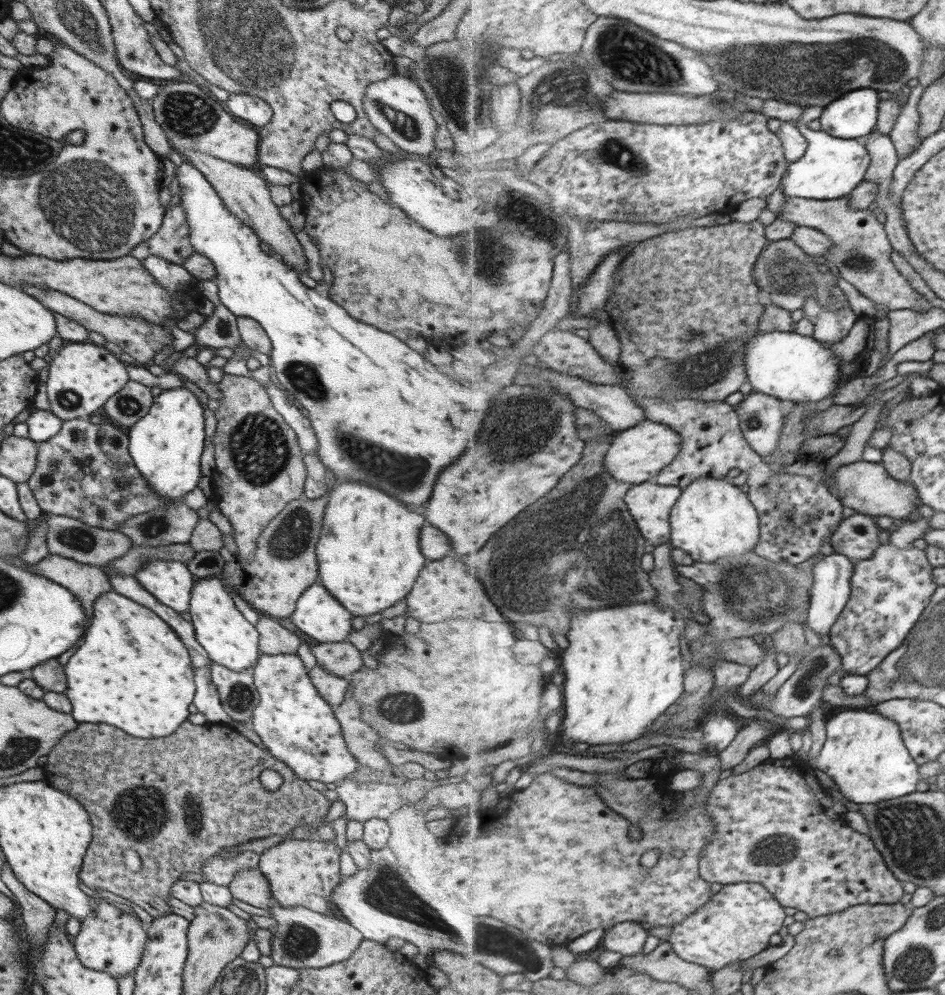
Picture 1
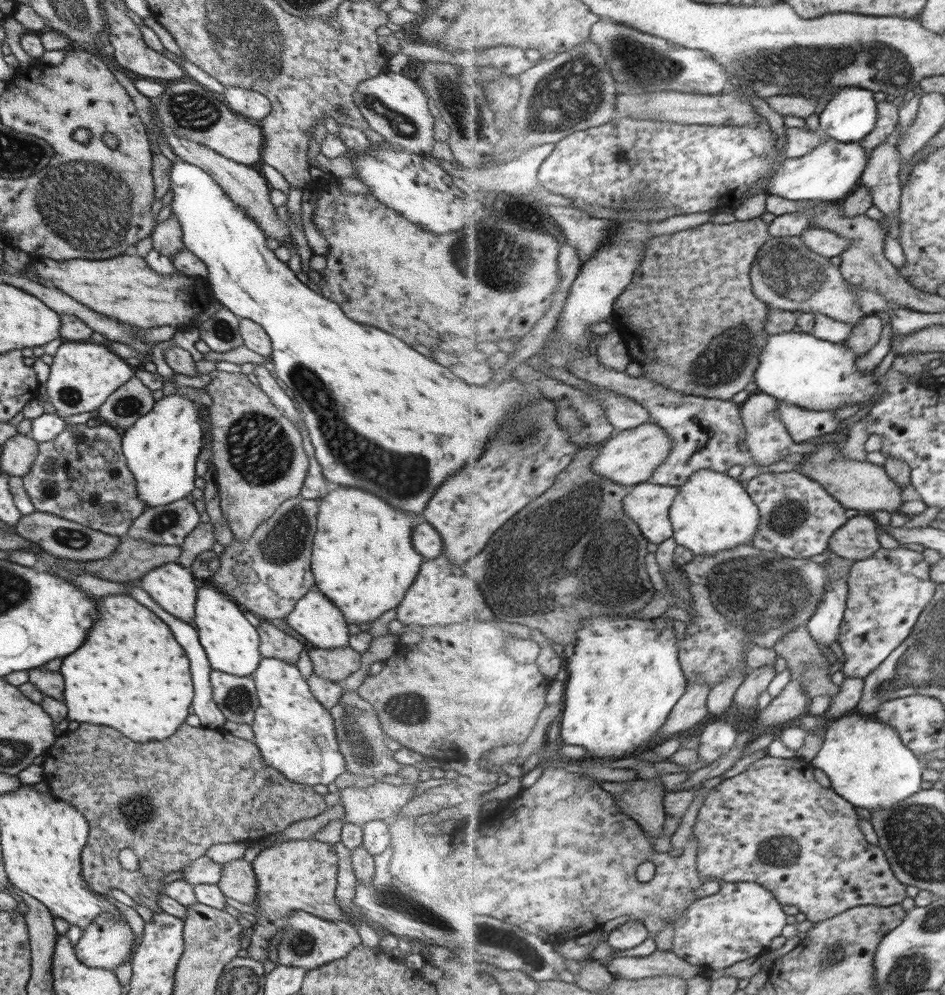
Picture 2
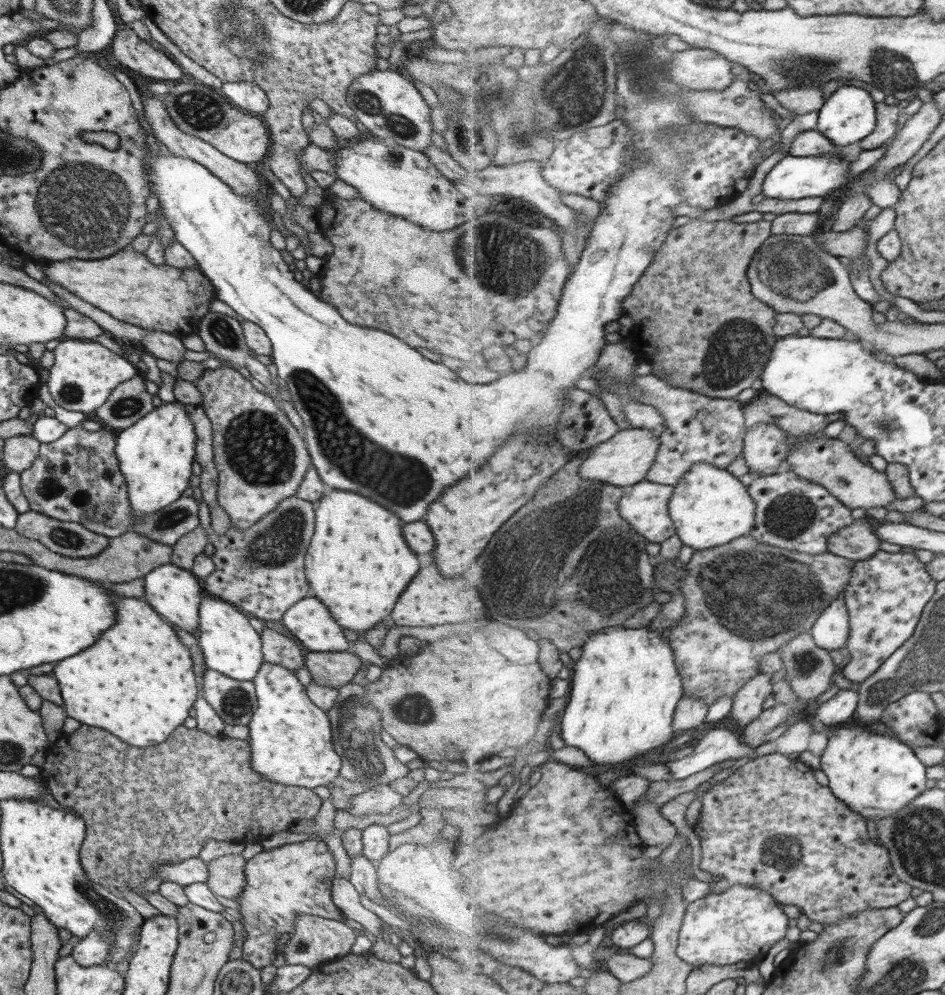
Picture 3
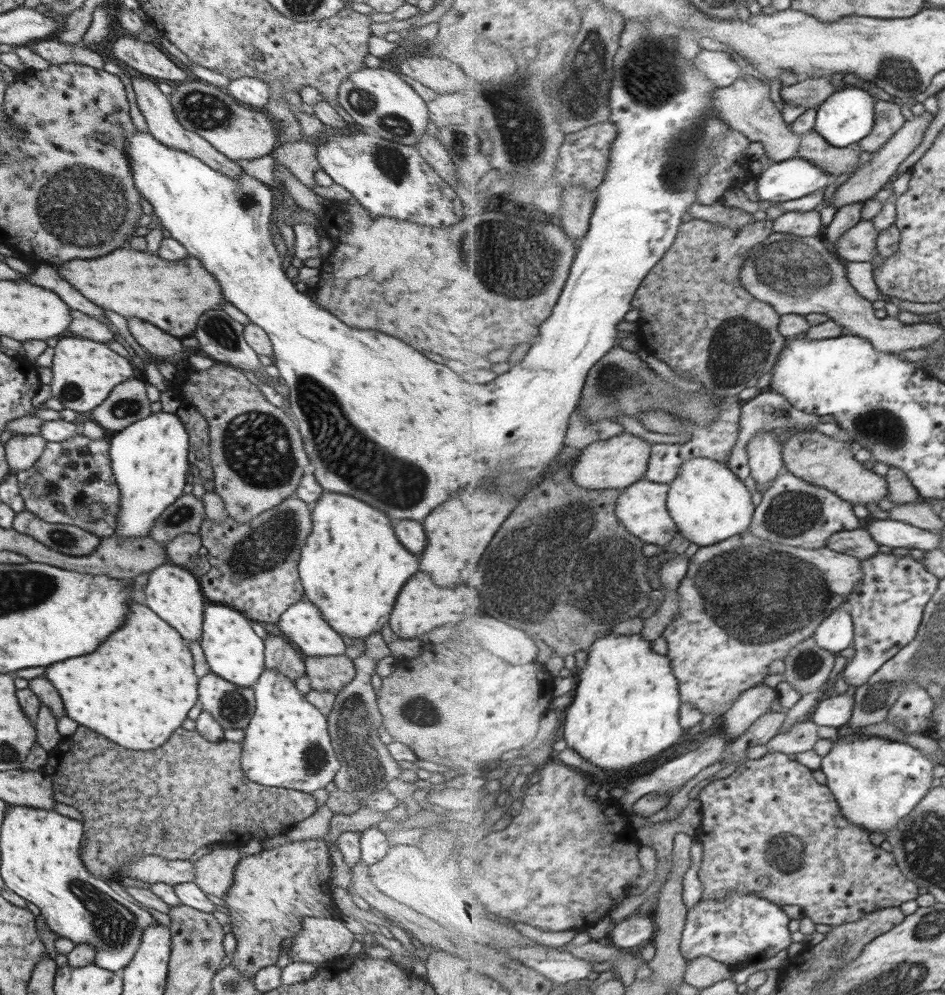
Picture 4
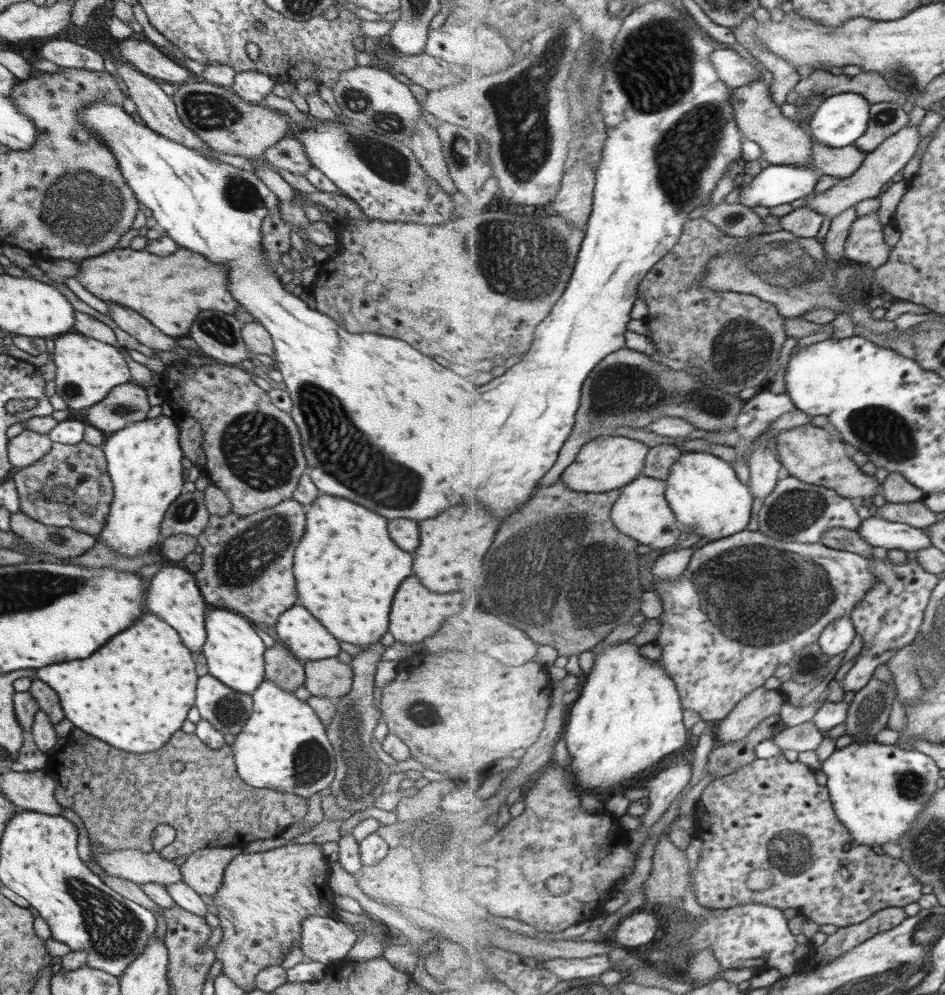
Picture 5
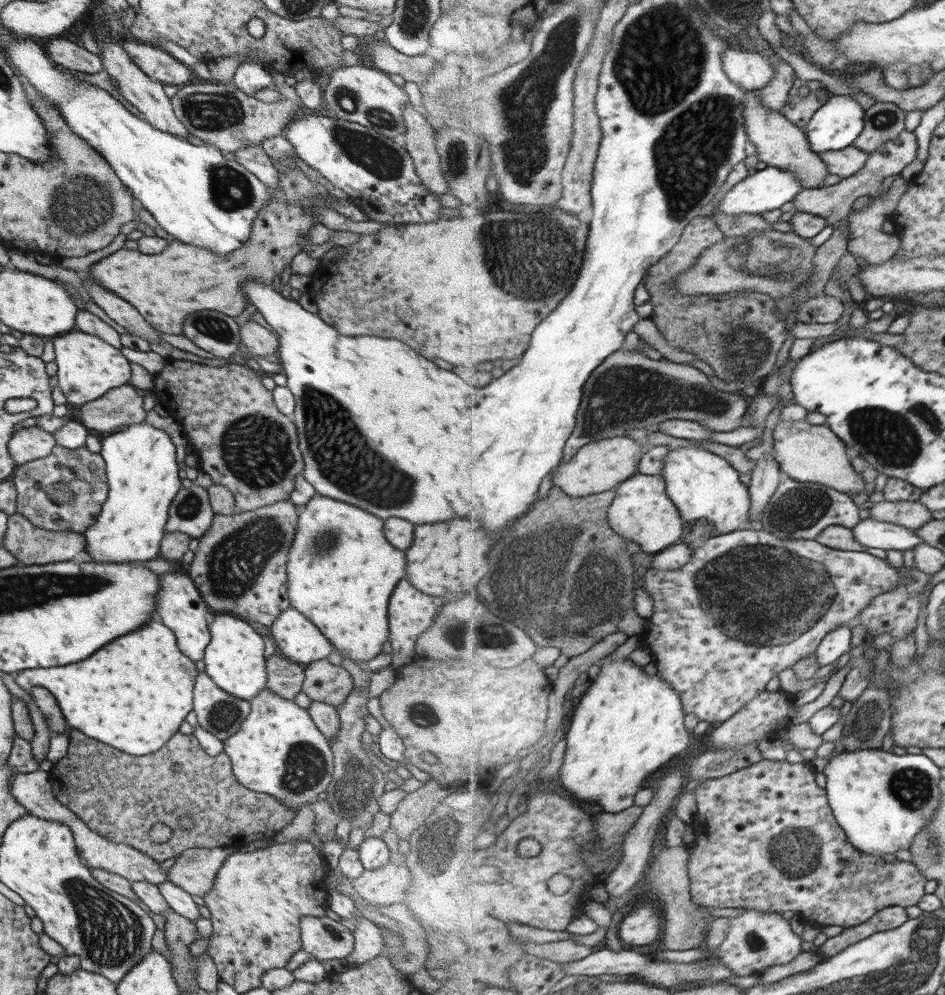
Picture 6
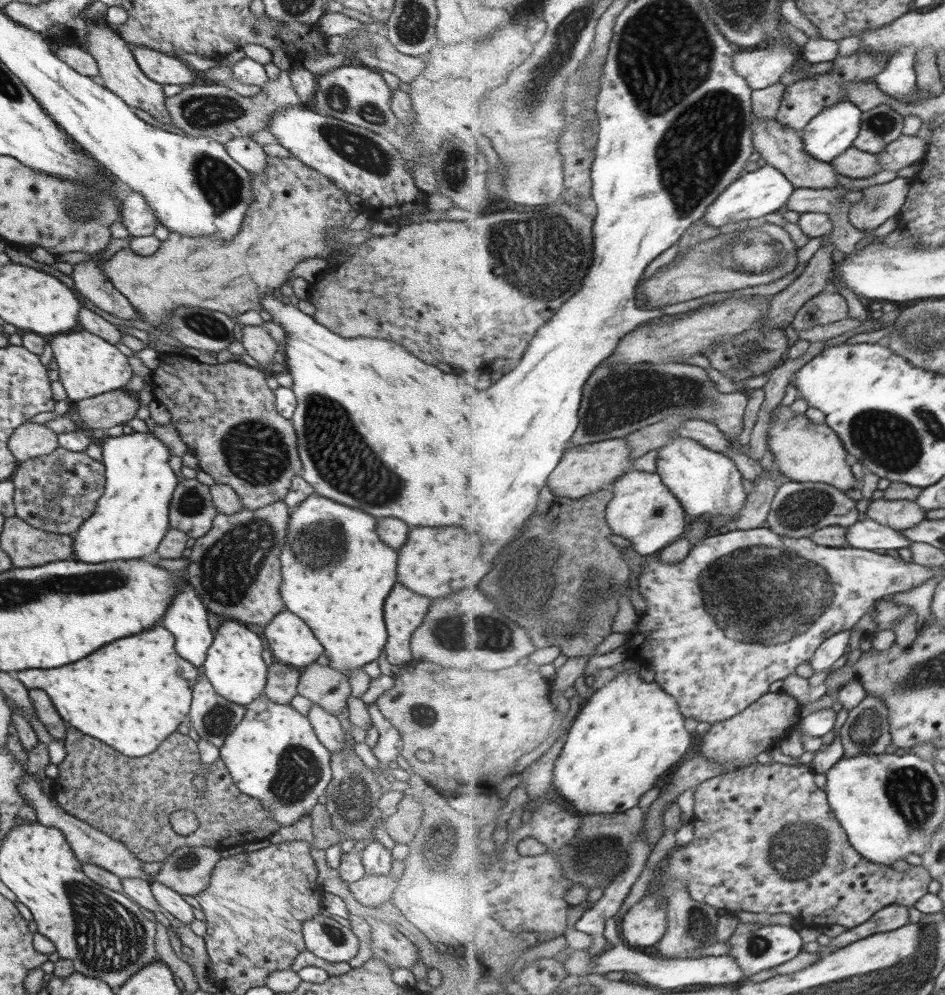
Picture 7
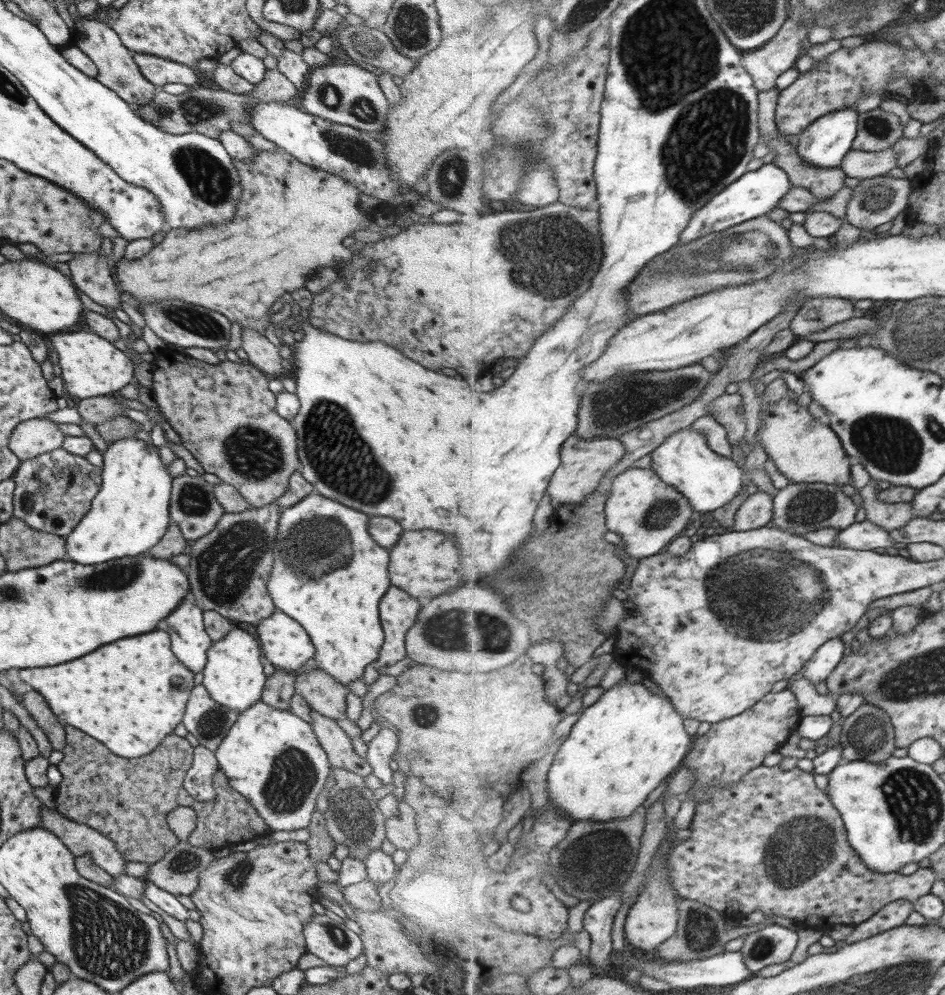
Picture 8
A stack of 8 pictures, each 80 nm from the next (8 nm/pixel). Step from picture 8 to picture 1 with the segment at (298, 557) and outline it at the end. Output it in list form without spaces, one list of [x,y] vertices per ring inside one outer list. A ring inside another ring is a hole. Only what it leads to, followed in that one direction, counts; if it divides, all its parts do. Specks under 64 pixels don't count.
[[[362,481],[339,482],[329,494],[323,527],[316,545],[319,582],[354,617],[367,617],[381,613],[395,605],[410,592],[420,570],[424,568],[424,555],[420,552],[420,528],[426,524],[425,516],[412,512],[404,502]]]

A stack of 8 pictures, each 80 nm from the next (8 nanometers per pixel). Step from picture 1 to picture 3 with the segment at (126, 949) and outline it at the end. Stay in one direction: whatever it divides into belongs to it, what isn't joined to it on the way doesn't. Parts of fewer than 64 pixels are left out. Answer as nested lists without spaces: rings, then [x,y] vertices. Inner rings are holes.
[[[92,931],[88,936],[76,942],[71,955],[80,966],[107,965],[107,958],[112,949],[112,937],[103,937],[100,933]]]

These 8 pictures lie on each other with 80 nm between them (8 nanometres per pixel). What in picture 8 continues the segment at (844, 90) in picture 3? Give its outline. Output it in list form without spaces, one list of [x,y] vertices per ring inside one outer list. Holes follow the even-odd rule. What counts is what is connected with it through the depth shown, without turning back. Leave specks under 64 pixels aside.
[[[847,108],[831,112],[825,117],[819,118],[810,125],[797,138],[799,145],[799,154],[802,160],[806,160],[812,166],[818,168],[840,168],[844,164],[844,160],[848,158],[848,154],[855,148],[855,142],[859,136],[859,128],[861,125],[861,113],[857,109]]]

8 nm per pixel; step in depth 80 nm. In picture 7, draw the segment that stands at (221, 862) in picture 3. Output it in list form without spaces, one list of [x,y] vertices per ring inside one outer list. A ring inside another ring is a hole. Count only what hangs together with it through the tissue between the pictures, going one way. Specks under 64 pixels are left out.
[[[182,846],[177,848],[166,860],[155,880],[172,887],[181,895],[195,896],[200,894],[209,884],[215,864],[221,859],[221,849],[215,847]]]

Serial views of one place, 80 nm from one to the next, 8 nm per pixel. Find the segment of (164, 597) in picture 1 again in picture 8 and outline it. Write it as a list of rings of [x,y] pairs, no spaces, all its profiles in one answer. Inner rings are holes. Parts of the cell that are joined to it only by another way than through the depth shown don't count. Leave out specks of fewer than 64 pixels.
[[[186,596],[167,616],[167,634],[172,640],[172,652],[192,674],[201,672],[207,662],[207,651],[213,644],[203,621],[203,610],[192,596]]]

